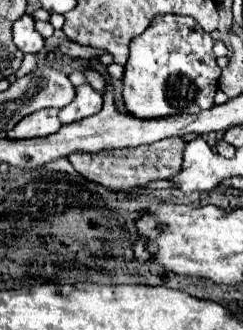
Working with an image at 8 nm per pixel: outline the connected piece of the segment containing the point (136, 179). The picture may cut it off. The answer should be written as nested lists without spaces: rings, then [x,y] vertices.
[[[166,137],[162,141],[140,145],[134,149],[120,149],[120,151],[102,151],[102,153],[74,153],[68,155],[68,161],[74,165],[74,169],[84,175],[86,179],[104,185],[108,189],[128,189],[136,185],[146,185],[150,181],[168,179],[174,173],[178,173],[182,163],[182,149],[184,141],[180,137]]]

